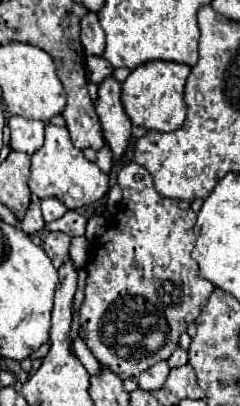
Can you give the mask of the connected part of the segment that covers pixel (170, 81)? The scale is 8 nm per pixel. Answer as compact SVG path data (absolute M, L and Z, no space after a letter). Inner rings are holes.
M147 62L131 70L127 80L123 82L123 92L121 92L121 102L135 126L143 126L147 130L157 130L157 132L173 132L179 130L187 108L183 100L183 88L185 80L189 76L191 68L179 62Z

